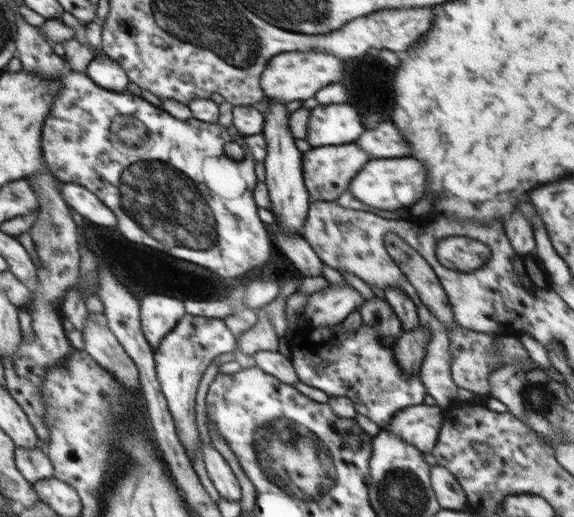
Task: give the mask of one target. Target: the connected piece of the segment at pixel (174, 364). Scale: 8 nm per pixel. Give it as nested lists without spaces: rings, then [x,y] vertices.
[[[186,314],[153,351],[157,380],[173,416],[177,439],[192,463],[196,459],[196,448],[201,441],[195,411],[200,382],[208,365],[216,357],[233,352],[237,345],[237,340],[223,320]]]

